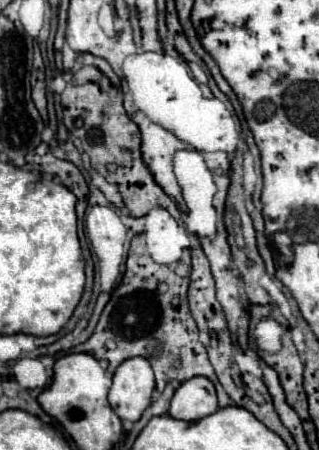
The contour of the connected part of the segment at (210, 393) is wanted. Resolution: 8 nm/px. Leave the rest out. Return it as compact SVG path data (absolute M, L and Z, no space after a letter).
M195 376L185 380L171 400L169 414L177 420L185 422L197 422L217 410L217 394L215 386L209 378Z

